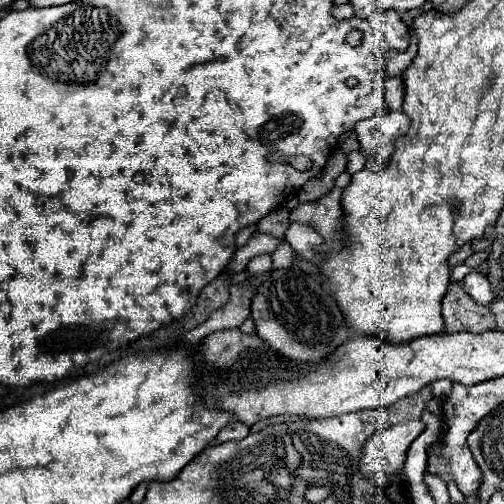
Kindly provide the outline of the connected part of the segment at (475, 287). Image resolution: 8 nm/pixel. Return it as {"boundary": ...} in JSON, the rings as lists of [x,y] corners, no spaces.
{"boundary":[[[469,272],[463,280],[463,286],[467,290],[467,294],[483,306],[489,306],[493,302],[493,290],[491,290],[491,282],[487,280],[485,274],[481,272]]]}

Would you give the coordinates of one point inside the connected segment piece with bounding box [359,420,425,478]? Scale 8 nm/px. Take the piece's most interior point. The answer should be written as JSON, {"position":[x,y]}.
{"position":[384,453]}

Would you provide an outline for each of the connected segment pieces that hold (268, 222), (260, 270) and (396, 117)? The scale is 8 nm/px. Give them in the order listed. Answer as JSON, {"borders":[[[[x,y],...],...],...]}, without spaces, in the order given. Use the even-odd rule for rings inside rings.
{"borders":[[[[275,208],[269,216],[265,216],[259,224],[259,232],[267,232],[273,234],[277,238],[285,238],[285,230],[289,228],[289,210],[287,208]]],[[[261,254],[261,256],[255,256],[255,258],[249,262],[247,272],[249,272],[249,274],[267,274],[267,272],[271,272],[271,268],[273,268],[271,264],[273,264],[271,254]]],[[[385,112],[373,118],[367,118],[355,126],[355,132],[361,142],[361,152],[365,158],[381,156],[381,162],[387,164],[395,152],[395,140],[405,136],[409,130],[409,116],[403,112]]]]}

